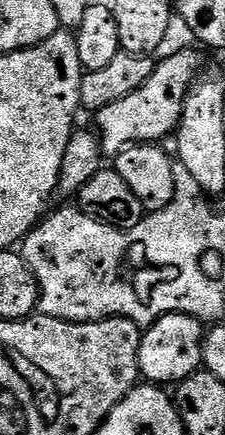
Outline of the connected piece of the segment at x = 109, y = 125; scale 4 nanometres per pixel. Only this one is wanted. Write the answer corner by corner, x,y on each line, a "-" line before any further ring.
198,47
195,48
183,48
180,52
165,57
163,61
160,59
149,82
145,82
141,90
133,90
129,98
121,98
121,102
113,102
100,112
94,113
94,127
97,129
99,143
108,157
118,156
130,144
163,142
166,136
168,139
179,127
187,92
195,83
197,74
202,73
205,68
202,56
204,53

